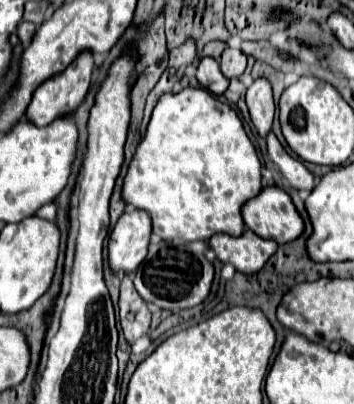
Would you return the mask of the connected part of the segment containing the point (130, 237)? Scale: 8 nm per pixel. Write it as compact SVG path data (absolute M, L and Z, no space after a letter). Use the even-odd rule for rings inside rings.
M127 210L109 236L109 270L115 276L131 274L145 260L151 236L151 218L141 210Z

